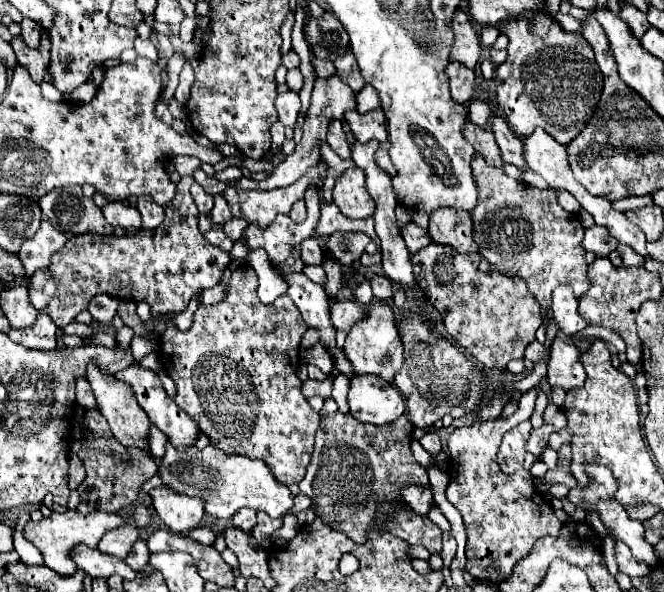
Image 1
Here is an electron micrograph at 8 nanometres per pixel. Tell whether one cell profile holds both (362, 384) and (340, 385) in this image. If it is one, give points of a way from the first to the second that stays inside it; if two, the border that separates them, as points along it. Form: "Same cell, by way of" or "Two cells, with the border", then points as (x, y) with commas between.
Two cells, with the border (350, 380), (350, 389), (348, 392), (348, 404), (350, 407), (350, 413)

